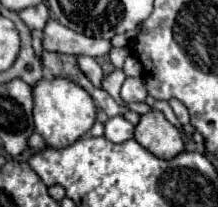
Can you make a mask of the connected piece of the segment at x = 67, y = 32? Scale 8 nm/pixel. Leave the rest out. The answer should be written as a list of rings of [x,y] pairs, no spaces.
[[[50,18],[44,26],[44,38],[42,38],[42,48],[48,52],[60,52],[60,54],[72,54],[72,56],[104,56],[110,52],[110,42],[102,38],[88,38],[84,34],[78,34],[58,20]]]

